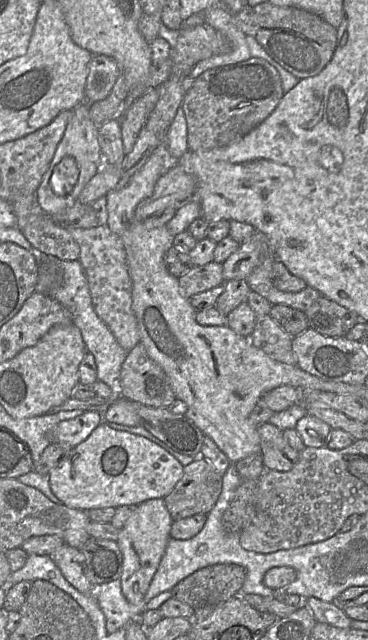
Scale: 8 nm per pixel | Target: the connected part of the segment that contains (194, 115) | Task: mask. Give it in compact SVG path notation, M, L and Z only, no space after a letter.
M251 57L236 64L206 70L193 82L181 104L187 122L188 150L203 152L240 141L275 110L283 95L280 74L262 58Z

